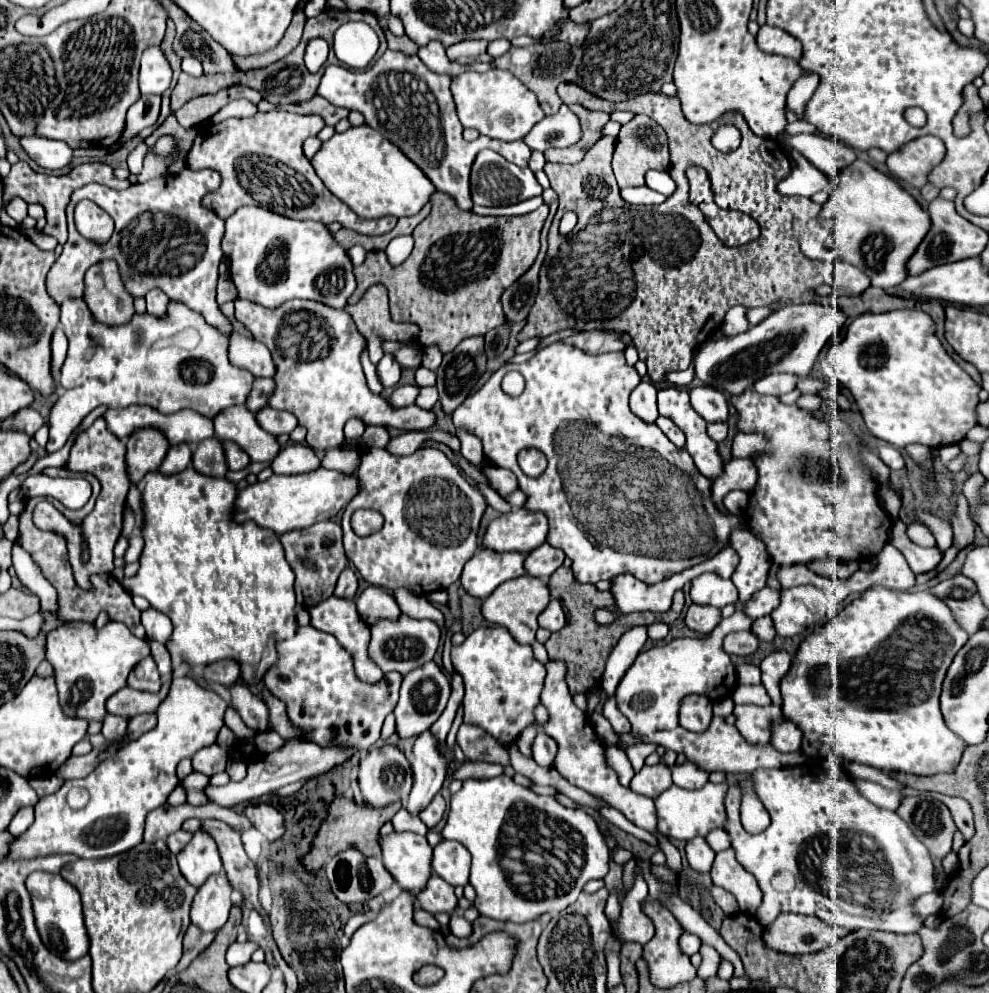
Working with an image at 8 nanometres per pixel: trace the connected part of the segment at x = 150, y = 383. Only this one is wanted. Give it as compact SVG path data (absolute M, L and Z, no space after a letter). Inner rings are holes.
M170 301L164 317L134 313L134 317L124 325L104 325L94 319L92 337L116 359L116 375L108 383L102 383L100 379L88 379L84 385L68 389L80 393L74 397L66 395L68 391L60 393L50 411L50 439L44 447L48 455L64 447L78 423L100 405L150 405L162 415L170 415L180 409L194 409L196 413L214 419L220 411L232 405L244 405L254 383L254 375L250 371L230 363L230 335L218 333L216 327L204 321L202 313L192 311L180 301Z

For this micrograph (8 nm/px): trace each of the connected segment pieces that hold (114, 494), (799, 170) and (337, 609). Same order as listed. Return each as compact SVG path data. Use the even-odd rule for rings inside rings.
M96 419L90 429L86 429L84 433L78 435L78 439L70 451L70 459L68 459L66 467L70 471L88 471L100 481L102 491L96 499L92 513L82 521L82 527L76 527L54 505L40 505L38 503L34 509L34 523L40 529L60 533L66 539L70 565L74 569L74 579L76 579L76 583L82 585L82 589L90 589L92 587L92 583L90 583L92 573L112 573L114 571L112 549L114 549L114 545L120 537L120 531L122 531L122 511L124 511L126 493L130 487L128 471L126 471L126 447L116 435L112 435L108 431L104 419ZM80 541L88 543L88 549L90 549L90 561L88 563L80 561L80 551L82 551Z
M788 147L786 157L790 159L790 175L778 183L778 193L792 197L812 197L818 191L824 191L830 185L830 179L818 171L810 161L806 161L798 151Z
M330 597L328 601L322 601L320 605L314 605L312 609L308 609L310 613L310 625L320 629L320 631L326 631L326 633L332 633L340 645L352 655L354 659L354 671L356 671L356 677L364 683L378 683L384 673L380 669L376 669L376 665L372 665L372 659L368 657L368 637L370 637L370 629L368 625L360 619L358 611L356 611L356 603L354 599L340 599L340 597Z

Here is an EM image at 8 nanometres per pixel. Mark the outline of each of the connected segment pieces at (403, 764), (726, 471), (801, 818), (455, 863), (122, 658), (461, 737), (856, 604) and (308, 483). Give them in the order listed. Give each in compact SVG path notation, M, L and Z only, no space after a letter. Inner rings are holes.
M384 745L372 749L362 761L360 761L360 771L358 771L358 783L362 789L362 795L372 807L384 807L394 801L406 803L408 793L412 789L412 769L404 753L396 745Z
M730 459L730 461L724 465L720 477L716 477L714 483L712 483L712 501L716 503L716 507L720 509L720 513L730 515L730 513L726 511L726 507L722 505L724 495L730 493L730 491L734 491L734 489L742 489L742 491L748 491L748 493L750 493L750 491L754 489L754 483L756 483L756 467L754 467L754 461L752 461L752 459Z
M796 765L784 769L756 769L752 773L756 781L756 793L764 807L770 813L770 827L764 833L750 835L744 831L740 823L740 787L732 787L726 797L726 831L730 835L732 847L736 851L736 859L740 865L750 871L764 893L764 901L756 911L758 921L768 927L778 913L802 913L814 915L832 927L856 931L856 929L878 929L892 933L918 933L924 925L922 917L912 913L912 903L924 895L934 891L934 865L928 849L914 837L910 827L898 813L880 809L868 799L864 799L848 773L838 777L824 777L818 765ZM808 845L812 845L812 869L800 869L800 857L808 853ZM840 861L838 877L824 879L824 863Z
M442 841L434 847L434 871L450 885L466 885L470 875L470 853L458 841Z
M70 621L60 625L48 635L46 643L46 659L54 665L54 677L58 685L58 695L60 695L60 705L64 705L64 713L70 717L84 717L86 721L102 721L106 717L104 703L110 695L114 695L118 689L124 687L130 669L138 663L138 659L144 659L150 655L150 645L144 639L134 637L124 623L108 621L100 631L94 627L94 623L86 621Z
M462 723L458 731L458 745L470 761L500 763L504 767L510 765L508 751L494 737L490 737L490 733L484 733L484 729L480 729L478 725Z
M872 585L870 589L866 589L858 599L854 599L850 605L846 605L832 621L828 621L826 625L814 629L798 647L794 659L792 659L792 667L790 671L782 677L780 681L780 693L782 693L782 713L786 717L792 717L792 721L796 721L800 725L800 729L804 731L804 739L802 739L802 751L806 755L812 757L812 749L822 749L828 747L834 755L842 757L844 761L856 761L862 765L870 765L876 769L884 769L884 771L902 771L902 773L912 773L912 775L938 775L938 773L954 773L960 757L966 749L964 741L952 733L940 713L940 687L944 681L944 675L954 659L954 655L960 651L960 647L968 641L968 633L958 625L952 609L940 601L938 597L934 597L930 591L890 591L884 589L882 585Z
M318 467L300 475L272 475L268 481L248 485L238 493L234 519L236 521L256 521L260 527L272 529L282 535L292 529L304 529L318 521L334 517L342 507L346 507L352 497L360 493L358 475L346 475L340 471Z

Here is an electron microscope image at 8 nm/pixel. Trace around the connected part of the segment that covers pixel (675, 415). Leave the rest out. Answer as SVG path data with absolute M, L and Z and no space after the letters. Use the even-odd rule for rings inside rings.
M666 387L658 391L660 415L672 419L686 435L686 451L692 455L698 471L704 477L716 477L722 469L722 459L716 451L716 443L706 433L706 421L696 415L690 405L688 391L678 387Z

